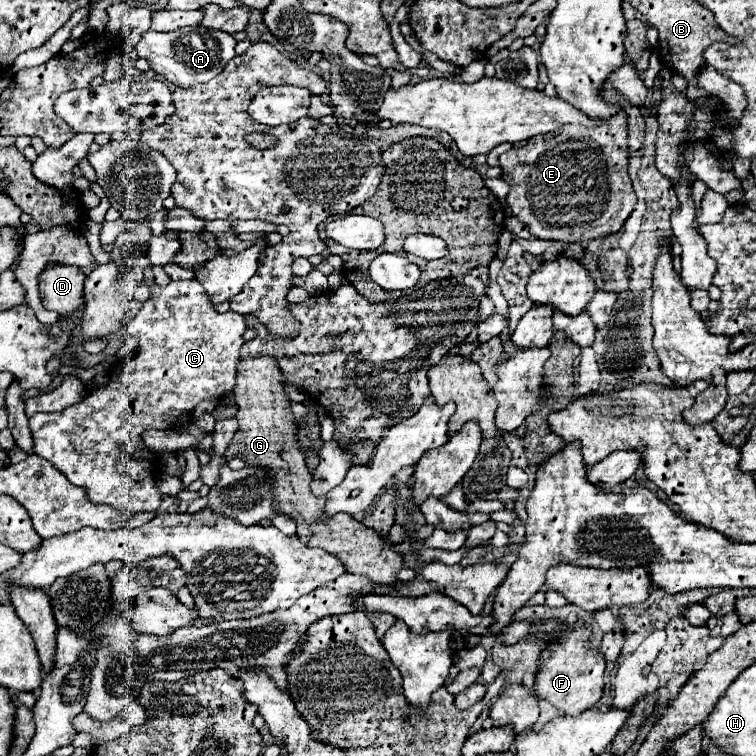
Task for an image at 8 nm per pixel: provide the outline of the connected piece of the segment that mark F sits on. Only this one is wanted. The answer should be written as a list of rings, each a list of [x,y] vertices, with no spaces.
[[[576,624],[572,630],[568,630],[566,638],[558,640],[562,644],[554,644],[550,656],[544,658],[538,666],[536,684],[534,684],[536,694],[570,716],[576,716],[576,714],[592,708],[604,692],[606,660],[600,650],[594,650],[590,646],[590,642],[588,642],[590,636],[592,636],[592,626]]]

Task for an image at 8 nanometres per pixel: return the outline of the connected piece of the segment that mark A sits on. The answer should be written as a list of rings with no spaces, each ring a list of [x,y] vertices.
[[[186,26],[176,32],[152,32],[152,30],[146,32],[138,42],[136,52],[140,58],[146,58],[152,70],[162,74],[170,84],[188,88],[218,76],[224,70],[224,66],[236,56],[234,48],[236,48],[236,40],[232,34],[212,28]]]

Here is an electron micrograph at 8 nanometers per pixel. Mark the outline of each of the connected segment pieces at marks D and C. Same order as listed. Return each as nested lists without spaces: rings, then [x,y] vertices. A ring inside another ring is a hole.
[[[48,266],[38,276],[42,304],[60,316],[70,316],[84,306],[84,280],[84,272],[76,266]]]
[[[192,278],[192,280],[178,280],[178,282],[170,282],[166,288],[160,288],[160,286],[154,286],[152,288],[152,294],[150,298],[144,302],[142,310],[134,316],[132,324],[130,324],[130,334],[138,338],[140,346],[138,346],[138,354],[134,354],[130,360],[126,360],[120,368],[118,374],[114,374],[108,382],[108,386],[104,388],[98,388],[98,390],[92,390],[82,402],[62,410],[62,412],[52,412],[52,414],[36,414],[30,418],[30,432],[32,432],[32,438],[34,438],[34,454],[42,456],[44,460],[52,462],[74,486],[80,486],[86,490],[88,494],[88,500],[94,502],[94,504],[108,504],[116,510],[122,510],[126,514],[138,514],[138,512],[158,512],[160,504],[162,504],[162,492],[158,490],[156,482],[158,482],[158,470],[154,468],[154,460],[146,460],[146,458],[134,458],[132,456],[132,450],[146,450],[144,442],[142,442],[142,434],[146,430],[170,430],[170,428],[176,428],[176,426],[184,426],[190,418],[190,414],[194,412],[194,408],[204,402],[204,400],[220,400],[222,396],[226,396],[228,392],[234,390],[234,384],[236,384],[236,364],[238,364],[238,358],[240,358],[240,346],[244,344],[244,332],[246,332],[248,324],[244,320],[242,314],[236,314],[236,312],[226,312],[226,314],[220,314],[214,310],[214,306],[210,304],[202,284]]]

